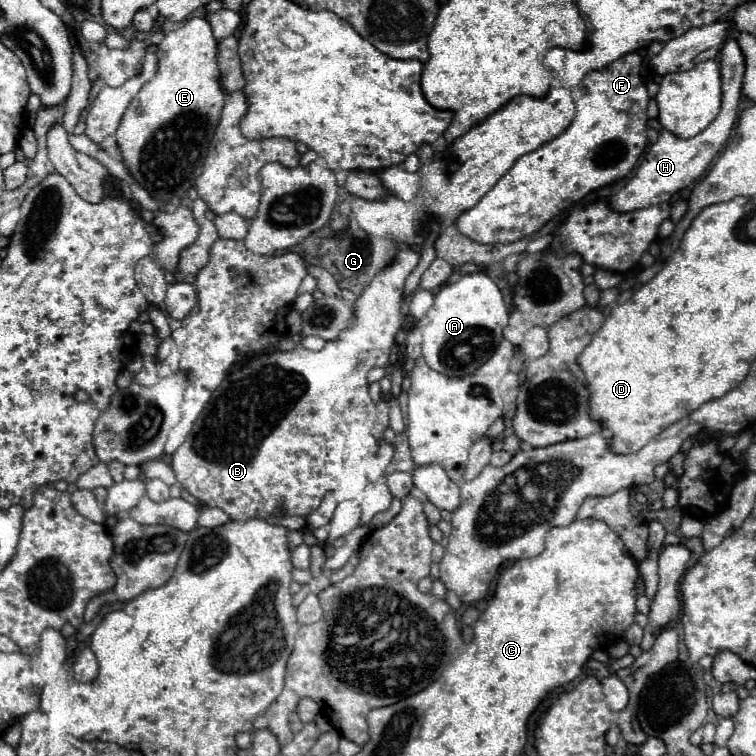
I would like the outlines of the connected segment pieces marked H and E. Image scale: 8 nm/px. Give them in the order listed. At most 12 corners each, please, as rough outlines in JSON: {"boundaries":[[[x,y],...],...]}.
{"boundaries":[[[720,52],[722,108],[688,140],[658,126],[616,212],[668,202],[705,173],[728,140],[742,94],[744,54]],[[204,16],[158,46],[116,130],[154,200],[190,190],[226,102]]]}

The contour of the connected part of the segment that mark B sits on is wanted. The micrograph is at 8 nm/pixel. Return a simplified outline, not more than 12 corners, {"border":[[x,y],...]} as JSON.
{"border":[[400,248],[322,350],[226,376],[170,458],[232,520],[306,518],[367,483]]}

